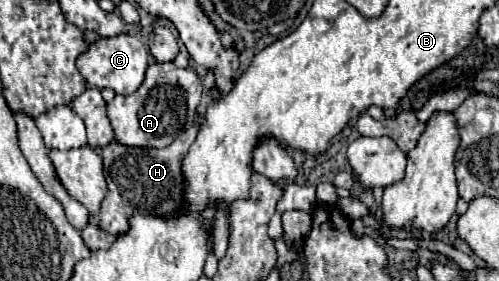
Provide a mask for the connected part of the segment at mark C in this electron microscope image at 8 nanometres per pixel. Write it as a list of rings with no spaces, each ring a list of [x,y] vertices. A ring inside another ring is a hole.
[[[120,34],[114,38],[102,38],[102,40],[90,44],[90,50],[80,54],[76,66],[78,66],[80,74],[86,78],[88,86],[94,86],[100,90],[112,88],[116,94],[128,96],[132,92],[136,92],[144,80],[144,72],[148,66],[148,50],[140,42],[138,36]]]

